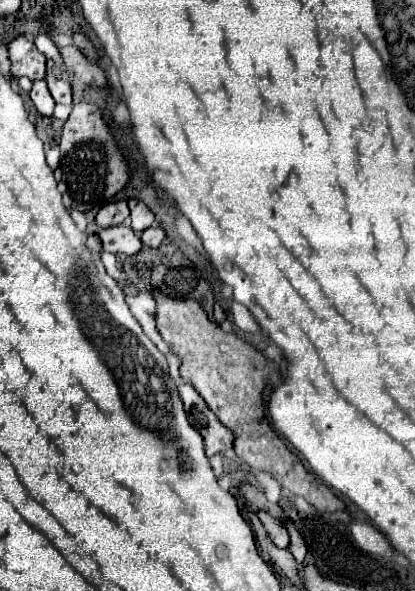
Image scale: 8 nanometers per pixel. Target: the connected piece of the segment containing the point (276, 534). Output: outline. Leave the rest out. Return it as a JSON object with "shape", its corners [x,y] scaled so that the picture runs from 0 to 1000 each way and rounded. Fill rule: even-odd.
{"shape":[[[622,863],[622,876],[627,876],[627,883],[636,887],[641,900],[651,904],[655,917],[660,917],[670,927],[694,927],[699,910],[694,910],[689,893],[684,893],[665,876],[655,876],[651,870],[641,870],[641,866],[631,866],[631,863]]]}

